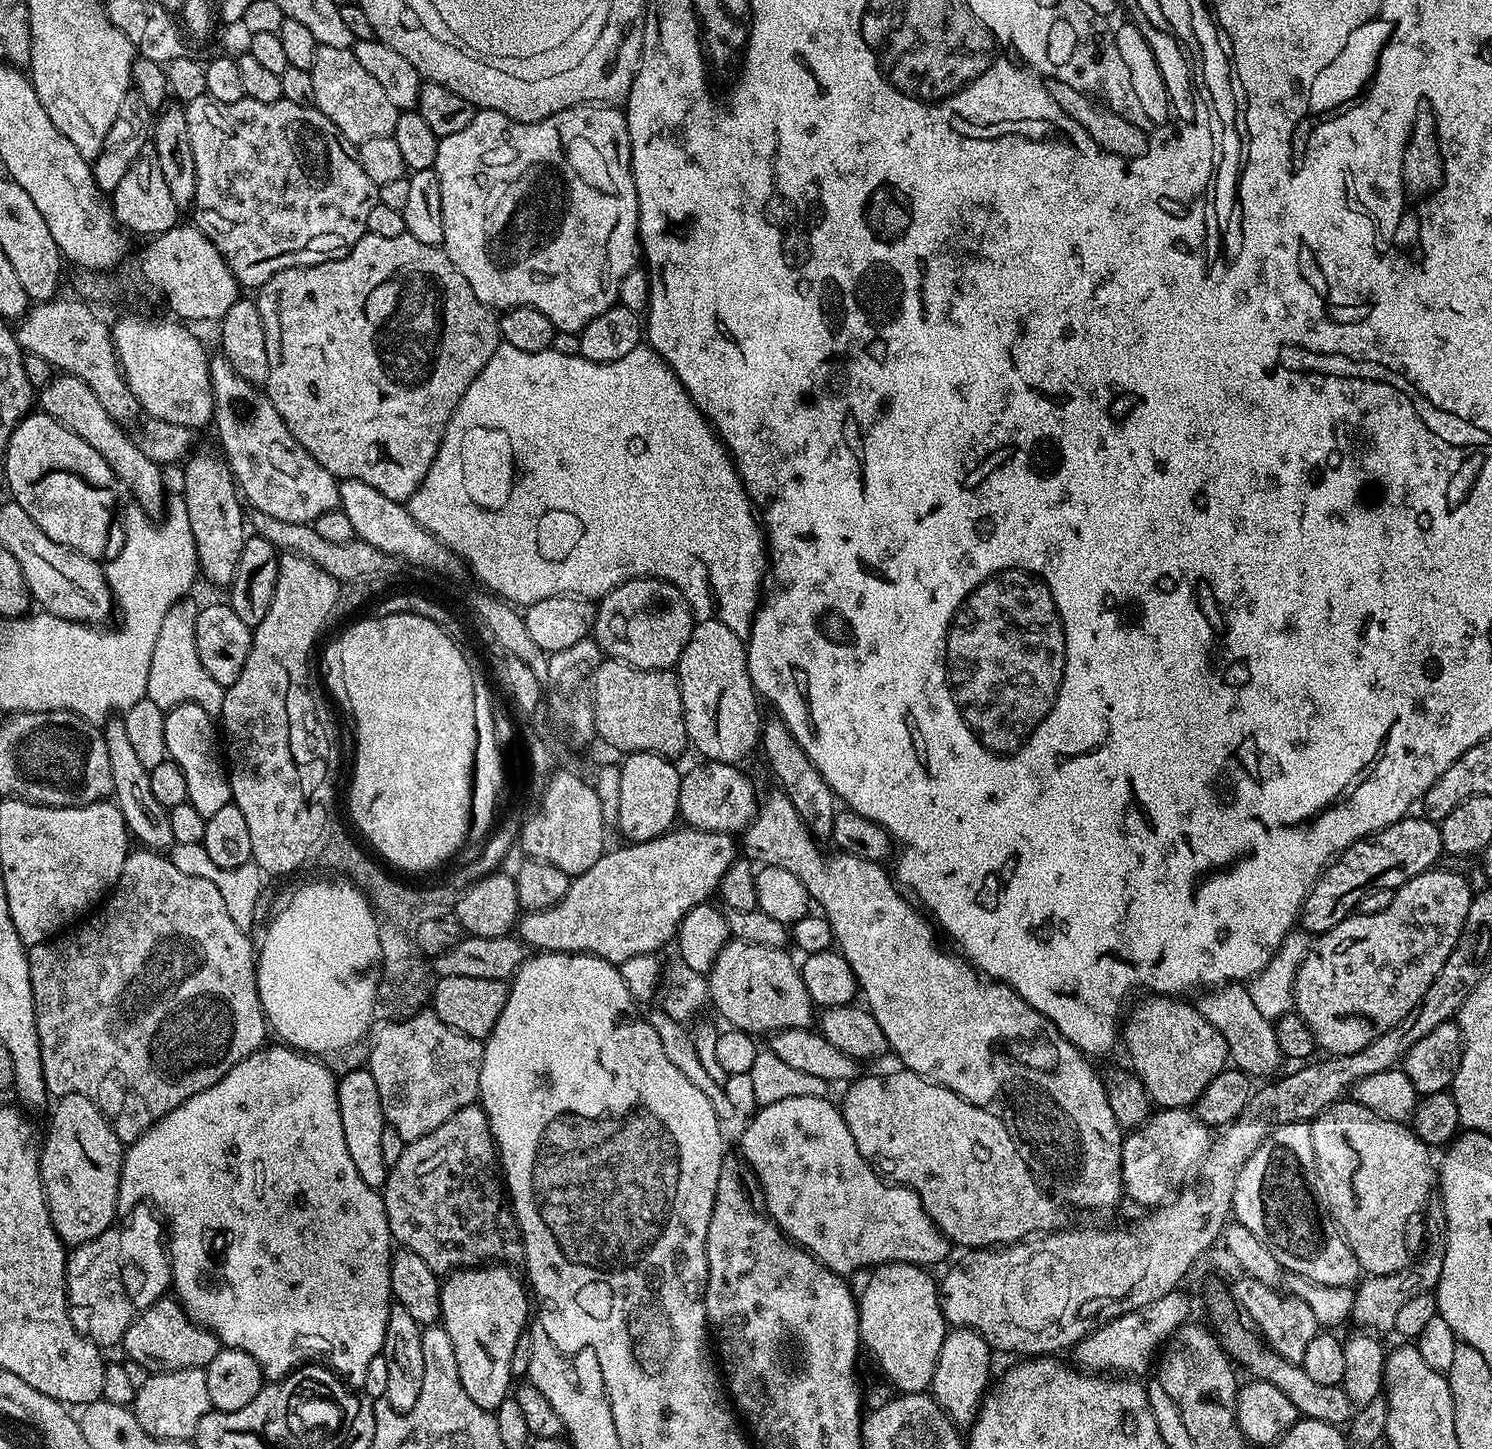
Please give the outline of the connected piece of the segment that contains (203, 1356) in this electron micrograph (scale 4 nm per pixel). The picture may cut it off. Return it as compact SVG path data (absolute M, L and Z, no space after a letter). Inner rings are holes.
M168 1299L155 1300L135 1317L122 1339L122 1348L128 1351L126 1354L129 1359L147 1368L149 1373L173 1372L179 1368L204 1368L220 1353L220 1340L214 1331L201 1326L189 1315L179 1299Z

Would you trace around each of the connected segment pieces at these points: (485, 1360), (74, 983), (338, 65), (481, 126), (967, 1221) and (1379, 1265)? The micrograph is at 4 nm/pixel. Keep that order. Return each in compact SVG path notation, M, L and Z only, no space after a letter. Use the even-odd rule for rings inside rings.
M492 1262L487 1266L461 1266L449 1271L443 1277L440 1286L439 1323L446 1330L446 1334L450 1334L450 1342L454 1346L454 1359L458 1361L458 1378L462 1382L462 1390L466 1390L466 1394L470 1394L470 1399L478 1402L478 1406L491 1413L495 1413L496 1407L502 1401L509 1399L508 1387L514 1383L510 1358L514 1358L514 1346L529 1327L529 1289L525 1281L521 1277L520 1281L508 1268L511 1267L500 1262Z
M129 851L116 887L103 901L102 907L96 910L101 912L93 911L87 919L77 923L71 930L43 944L34 944L28 948L30 986L34 994L34 1014L45 1089L51 1095L53 1092L53 1097L56 1098L82 1094L90 1098L90 1102L94 1102L94 1106L98 1106L98 1110L107 1116L109 1121L125 1120L126 1123L132 1124L136 1134L150 1131L165 1115L214 1086L231 1068L238 1066L238 1062L245 1060L251 1052L259 1052L266 1044L266 1017L264 1008L260 1005L256 985L258 960L254 955L254 944L248 941L249 933L240 928L234 918L230 918L229 912L226 911L226 902L223 901L222 894L218 894L218 886L214 886L214 882L207 875L178 870L171 859L163 860L160 857L163 855L155 851L139 851Z
M319 45L310 71L314 84L312 104L326 118L330 118L330 122L334 122L337 132L349 145L358 146L366 142L366 138L392 134L400 112L394 102L386 98L381 84L358 63L358 58L354 58L351 48Z
M584 103L533 124L512 120L498 110L479 109L474 118L470 118L470 123L463 130L458 130L458 134L439 137L434 171L442 198L443 250L450 262L454 262L458 274L462 274L466 282L470 282L470 290L478 294L483 304L487 304L493 310L507 310L518 306L537 308L539 312L546 314L546 318L550 318L555 331L579 334L598 314L610 310L619 301L619 284L638 264L640 231L628 117L619 107L605 103Z
M899 1071L890 1073L885 1080L880 1076L868 1076L862 1080L853 1079L847 1085L848 1093L844 1096L844 1104L842 1103L844 1121L846 1126L850 1126L850 1134L854 1134L854 1142L858 1146L858 1150L868 1159L869 1164L879 1169L889 1181L908 1188L916 1195L920 1200L920 1205L924 1207L924 1213L933 1220L936 1227L948 1237L953 1245L961 1244L964 1248L972 1248L971 1250L988 1250L993 1246L1009 1246L1027 1241L1033 1234L1051 1233L1057 1227L1055 1224L1060 1220L1058 1204L1050 1197L1044 1196L1043 1190L1036 1187L1036 1180L1032 1176L1025 1158L1020 1154L1016 1146L1016 1144L1018 1145L1017 1139L1008 1125L998 1119L993 1112L987 1112L966 1102L949 1088L943 1088L940 1084L936 1084L924 1076L919 1076L916 1072Z
M1344 1098L1330 1105L1324 1112L1317 1114L1316 1118L1311 1121L1310 1127L1314 1138L1314 1158L1316 1159L1316 1179L1319 1195L1322 1197L1324 1207L1332 1216L1332 1221L1340 1227L1341 1232L1347 1238L1350 1250L1357 1262L1360 1263L1361 1269L1368 1276L1381 1276L1382 1274L1394 1274L1398 1270L1409 1268L1421 1255L1421 1240L1425 1235L1424 1217L1421 1213L1427 1209L1429 1200L1433 1199L1434 1196L1434 1164L1432 1168L1432 1156L1428 1153L1431 1152L1429 1145L1418 1139L1416 1133L1412 1131L1407 1123L1382 1118L1378 1114L1374 1114L1374 1110L1356 1103L1355 1099L1352 1098Z

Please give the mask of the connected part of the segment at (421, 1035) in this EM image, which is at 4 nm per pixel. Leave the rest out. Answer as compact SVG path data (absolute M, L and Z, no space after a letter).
M421 1010L417 1012L415 1016L409 1016L407 1020L385 1023L383 1027L375 1033L370 1045L370 1051L366 1056L366 1067L368 1073L374 1078L375 1084L378 1085L378 1098L382 1098L382 1110L384 1111L387 1127L398 1130L398 1134L402 1139L406 1142L411 1142L430 1134L434 1130L438 1130L438 1126L442 1126L442 1122L446 1122L458 1110L462 1110L471 1104L476 1104L480 1094L480 1071L482 1070L483 1057L484 1045L481 1041L470 1038L466 1034L462 1034L458 1030L446 1026L446 1022L442 1022L442 1018L438 1018L436 1013L431 1010Z

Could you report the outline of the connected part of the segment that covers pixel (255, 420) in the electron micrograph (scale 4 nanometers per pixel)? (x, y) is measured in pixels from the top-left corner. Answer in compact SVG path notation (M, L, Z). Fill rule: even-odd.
M223 354L211 357L208 374L212 379L212 424L216 436L224 447L223 459L232 471L232 479L243 499L260 511L261 517L269 516L282 522L311 525L326 510L337 507L340 502L340 487L337 477L332 476L319 462L289 434L284 419L270 402L267 391L260 392L249 377L239 376L231 362Z

